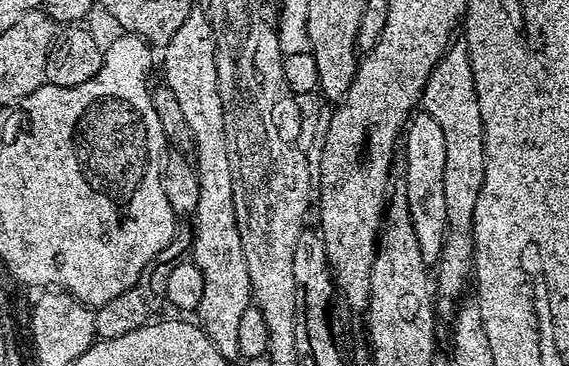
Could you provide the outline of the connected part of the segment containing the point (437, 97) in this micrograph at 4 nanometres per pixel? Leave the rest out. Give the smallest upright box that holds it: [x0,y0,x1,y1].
[420,42,486,318]

